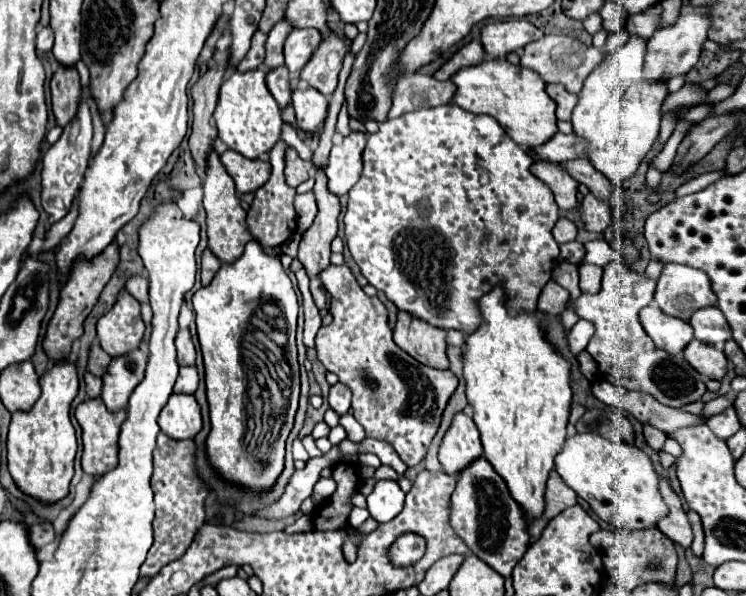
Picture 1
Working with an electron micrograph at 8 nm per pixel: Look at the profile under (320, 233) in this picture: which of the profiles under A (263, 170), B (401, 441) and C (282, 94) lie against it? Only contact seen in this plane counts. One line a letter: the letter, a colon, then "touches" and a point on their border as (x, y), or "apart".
A: apart
B: touches (324, 286)
C: apart

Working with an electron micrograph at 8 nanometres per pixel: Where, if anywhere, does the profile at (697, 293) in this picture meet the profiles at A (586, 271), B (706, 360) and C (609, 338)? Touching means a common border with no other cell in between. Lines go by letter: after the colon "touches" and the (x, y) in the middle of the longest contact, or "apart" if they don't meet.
A: apart
B: apart
C: touches (655, 289)

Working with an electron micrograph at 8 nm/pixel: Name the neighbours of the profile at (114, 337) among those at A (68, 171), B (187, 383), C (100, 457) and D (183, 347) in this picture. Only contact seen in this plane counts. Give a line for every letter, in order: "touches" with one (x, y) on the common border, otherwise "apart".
A: apart
B: apart
C: apart
D: apart

